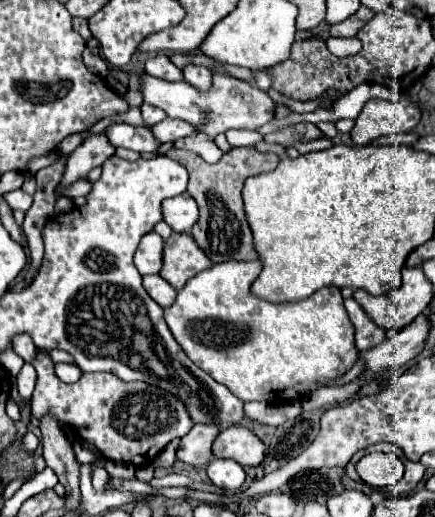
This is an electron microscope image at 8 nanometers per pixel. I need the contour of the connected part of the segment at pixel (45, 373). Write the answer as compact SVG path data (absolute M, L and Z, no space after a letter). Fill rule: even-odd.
M37 350L33 366L37 370L37 386L31 398L31 414L41 418L51 412L109 460L121 460L133 466L151 464L173 438L185 436L195 424L185 404L159 386L147 382L123 382L111 372L81 374L79 382L65 384L55 378L53 360L47 350Z

